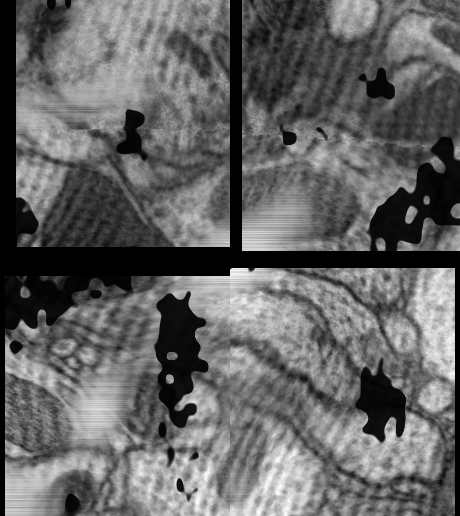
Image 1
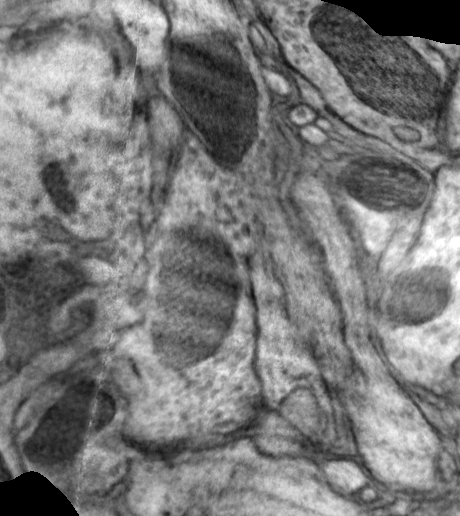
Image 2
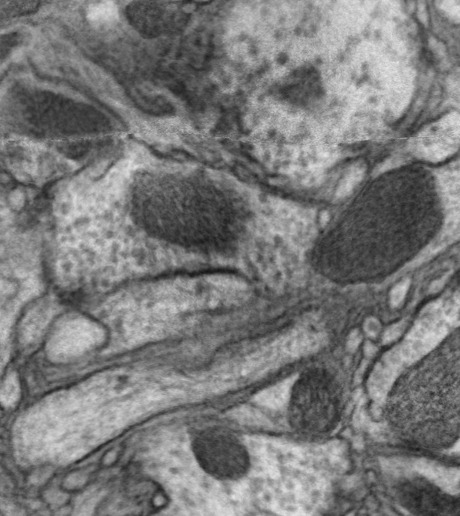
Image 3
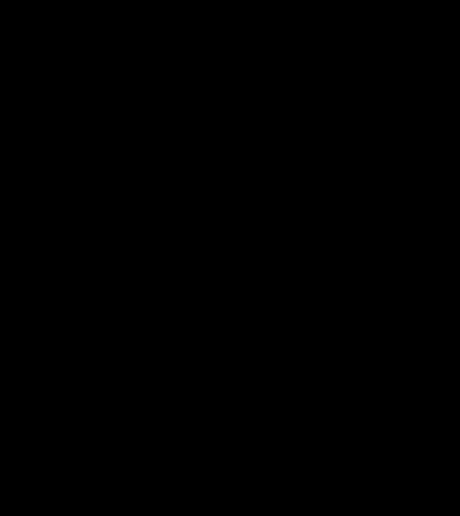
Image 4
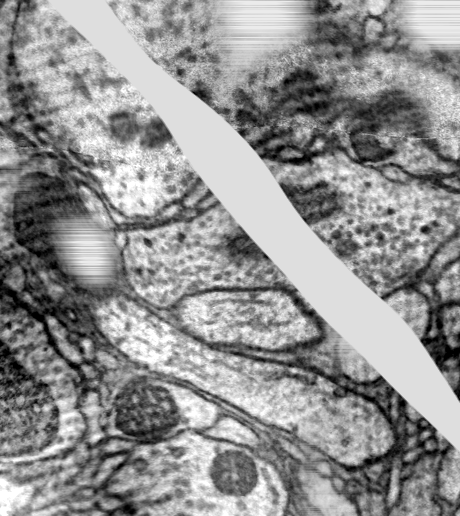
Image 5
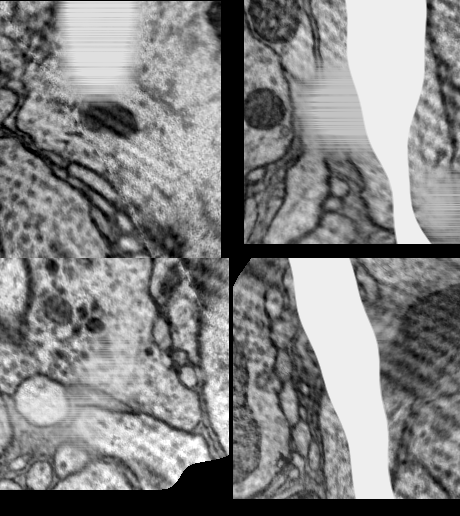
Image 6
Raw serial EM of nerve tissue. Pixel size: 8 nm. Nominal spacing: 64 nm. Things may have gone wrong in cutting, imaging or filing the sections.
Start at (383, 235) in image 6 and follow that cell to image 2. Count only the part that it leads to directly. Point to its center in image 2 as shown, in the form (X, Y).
(447, 467)

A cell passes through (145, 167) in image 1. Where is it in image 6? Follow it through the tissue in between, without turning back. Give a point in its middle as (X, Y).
(1, 105)

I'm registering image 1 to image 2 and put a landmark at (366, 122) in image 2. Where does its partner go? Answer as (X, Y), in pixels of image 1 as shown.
(72, 393)

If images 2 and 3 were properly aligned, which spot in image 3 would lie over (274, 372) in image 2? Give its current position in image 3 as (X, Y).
(124, 302)

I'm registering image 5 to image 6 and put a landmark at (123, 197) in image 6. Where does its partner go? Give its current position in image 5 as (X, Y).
(264, 127)

